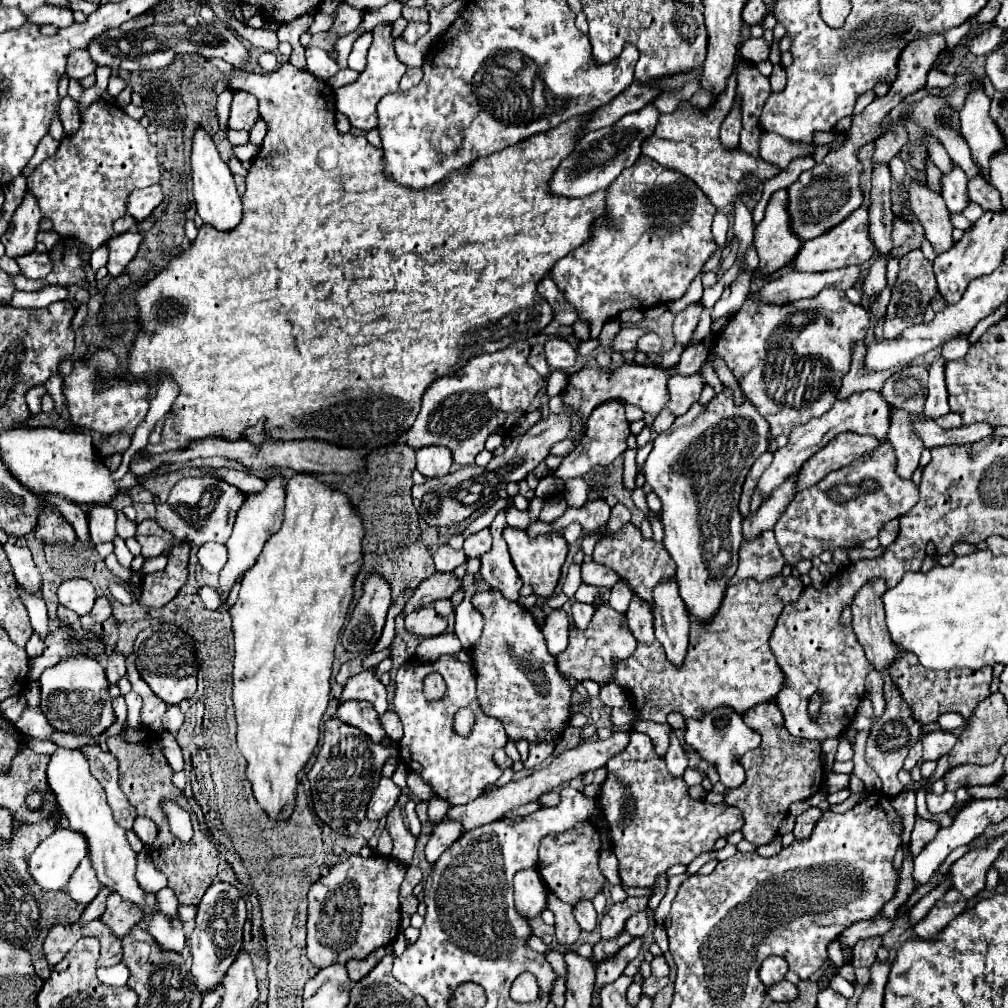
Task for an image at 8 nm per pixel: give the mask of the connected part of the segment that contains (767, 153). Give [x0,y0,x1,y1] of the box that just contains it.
[760,132,814,170]

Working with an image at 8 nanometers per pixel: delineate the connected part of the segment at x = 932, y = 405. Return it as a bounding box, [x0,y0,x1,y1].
[924,358,950,420]

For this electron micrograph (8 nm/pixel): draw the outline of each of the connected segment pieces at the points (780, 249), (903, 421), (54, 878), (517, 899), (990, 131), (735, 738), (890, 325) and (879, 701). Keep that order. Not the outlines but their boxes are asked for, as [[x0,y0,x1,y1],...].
[[754,190,802,274],[888,410,924,478],[28,828,86,890],[514,868,548,920],[960,88,1006,178],[686,708,760,788],[884,250,938,338],[866,670,884,722]]

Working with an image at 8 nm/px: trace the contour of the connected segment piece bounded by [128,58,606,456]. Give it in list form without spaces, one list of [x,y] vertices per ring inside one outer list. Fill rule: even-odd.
[[[212,58],[210,60],[230,82],[230,88],[238,88],[238,90],[244,90],[244,92],[250,92],[252,96],[258,98],[258,112],[260,112],[260,118],[268,124],[268,134],[260,146],[260,152],[256,154],[256,158],[252,160],[252,166],[248,170],[248,176],[246,176],[246,192],[242,196],[242,204],[244,204],[244,214],[242,214],[242,220],[240,224],[236,226],[236,230],[232,232],[218,232],[216,228],[212,226],[200,226],[198,230],[198,236],[196,240],[190,244],[190,248],[182,250],[176,258],[170,260],[170,264],[166,268],[162,268],[150,282],[146,282],[144,286],[140,286],[136,290],[136,306],[138,306],[138,324],[140,324],[140,332],[138,336],[134,338],[132,346],[130,346],[130,354],[128,354],[128,376],[130,378],[136,378],[138,374],[166,374],[170,380],[174,380],[180,388],[180,394],[178,398],[174,400],[174,406],[170,410],[170,416],[166,418],[164,426],[162,426],[162,438],[160,438],[160,444],[156,446],[146,446],[140,454],[150,454],[150,456],[158,456],[162,452],[168,452],[168,450],[178,450],[178,448],[186,448],[192,440],[204,440],[208,436],[222,436],[224,440],[244,440],[244,432],[250,428],[250,426],[256,426],[256,422],[264,422],[264,434],[266,434],[266,440],[306,440],[306,438],[316,438],[316,440],[324,440],[324,442],[330,442],[330,444],[336,444],[340,448],[364,448],[364,450],[374,450],[374,448],[380,448],[380,446],[386,446],[386,444],[392,444],[392,442],[398,442],[406,430],[412,426],[412,422],[416,420],[416,414],[418,414],[418,408],[420,408],[420,396],[424,394],[424,390],[430,386],[430,382],[434,382],[436,378],[440,376],[448,376],[448,374],[454,374],[458,368],[462,368],[472,356],[478,356],[478,354],[484,354],[484,352],[498,352],[500,348],[506,348],[510,346],[512,342],[518,342],[518,340],[528,340],[536,334],[540,334],[546,324],[552,320],[552,308],[550,304],[536,292],[536,284],[552,270],[552,266],[564,258],[568,252],[572,252],[574,248],[578,248],[582,242],[586,242],[590,238],[590,226],[592,226],[592,220],[596,216],[600,216],[600,212],[604,212],[604,196],[606,192],[596,192],[592,196],[586,196],[586,198],[580,198],[580,200],[568,200],[568,198],[562,198],[562,196],[552,196],[550,190],[548,190],[548,180],[552,176],[552,172],[558,168],[560,160],[564,156],[568,156],[572,152],[572,148],[576,146],[576,132],[580,130],[580,120],[586,120],[584,116],[574,116],[572,120],[566,120],[564,124],[560,124],[560,128],[552,128],[552,132],[540,132],[540,136],[532,136],[528,140],[524,140],[524,144],[518,144],[518,146],[512,146],[512,148],[504,148],[504,152],[496,152],[496,156],[482,156],[480,160],[476,160],[476,164],[472,164],[472,168],[468,168],[468,172],[456,172],[456,176],[450,176],[448,180],[444,180],[444,184],[436,184],[432,188],[420,188],[420,190],[414,190],[414,188],[404,188],[392,180],[388,180],[384,174],[382,174],[382,150],[380,148],[374,148],[366,142],[364,136],[356,136],[356,134],[340,134],[338,128],[336,128],[336,122],[334,122],[334,114],[336,114],[336,106],[334,106],[334,90],[328,88],[328,84],[324,80],[318,80],[316,76],[312,76],[308,70],[298,70],[296,66],[292,66],[290,62],[284,62],[278,70],[274,72],[268,72],[268,74],[254,74],[254,72],[242,72],[242,70],[236,70],[232,64],[224,62],[224,60],[218,60],[218,58]]]

